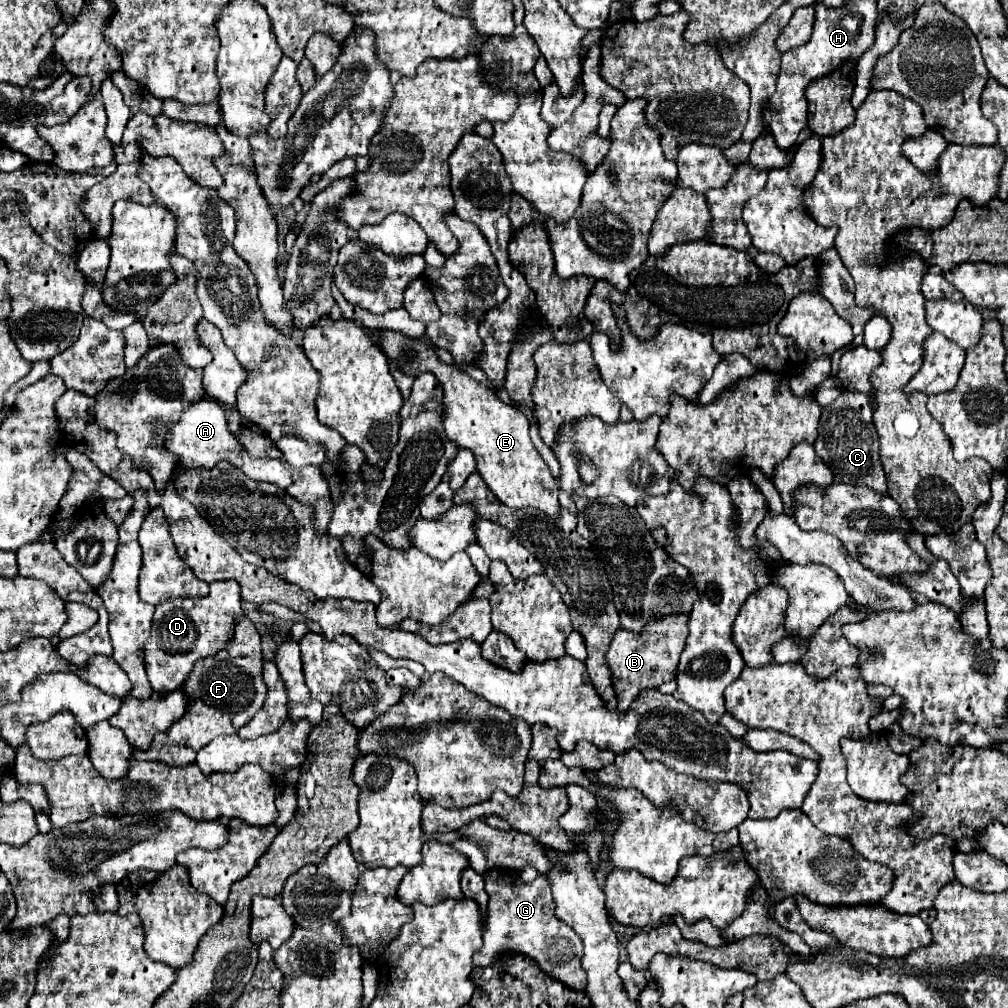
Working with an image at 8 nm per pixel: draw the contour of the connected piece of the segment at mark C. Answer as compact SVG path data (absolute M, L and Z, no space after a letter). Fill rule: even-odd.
M842 392L836 402L822 408L814 450L834 472L836 482L868 486L886 494L886 478L878 456L878 434L872 424L872 402L868 396L860 392Z

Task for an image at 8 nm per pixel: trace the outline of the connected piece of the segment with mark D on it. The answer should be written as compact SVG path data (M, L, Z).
M220 580L210 584L210 594L204 598L176 598L166 600L164 604L156 606L154 620L152 620L152 636L144 646L144 662L146 674L152 684L154 692L172 692L182 688L186 676L192 672L194 664L200 658L214 656L216 652L224 650L226 644L232 640L232 632L236 628L236 620L242 616L242 600L240 600L240 586L236 580Z

